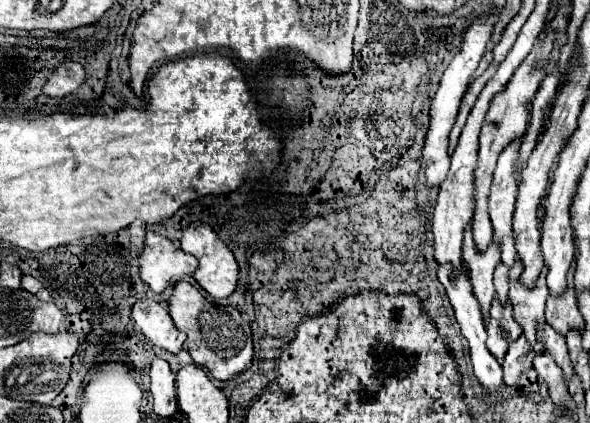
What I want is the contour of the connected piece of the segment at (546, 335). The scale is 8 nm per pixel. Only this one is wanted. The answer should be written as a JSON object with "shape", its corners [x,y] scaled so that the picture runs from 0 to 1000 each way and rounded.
{"shape":[[[915,761],[908,780],[912,780],[912,804],[919,804],[925,832],[932,832],[932,842],[939,842],[939,851],[946,856],[946,865],[956,875],[959,898],[966,898],[969,894],[969,856],[966,856],[966,842],[963,842],[956,790],[942,785],[925,761]]]}

